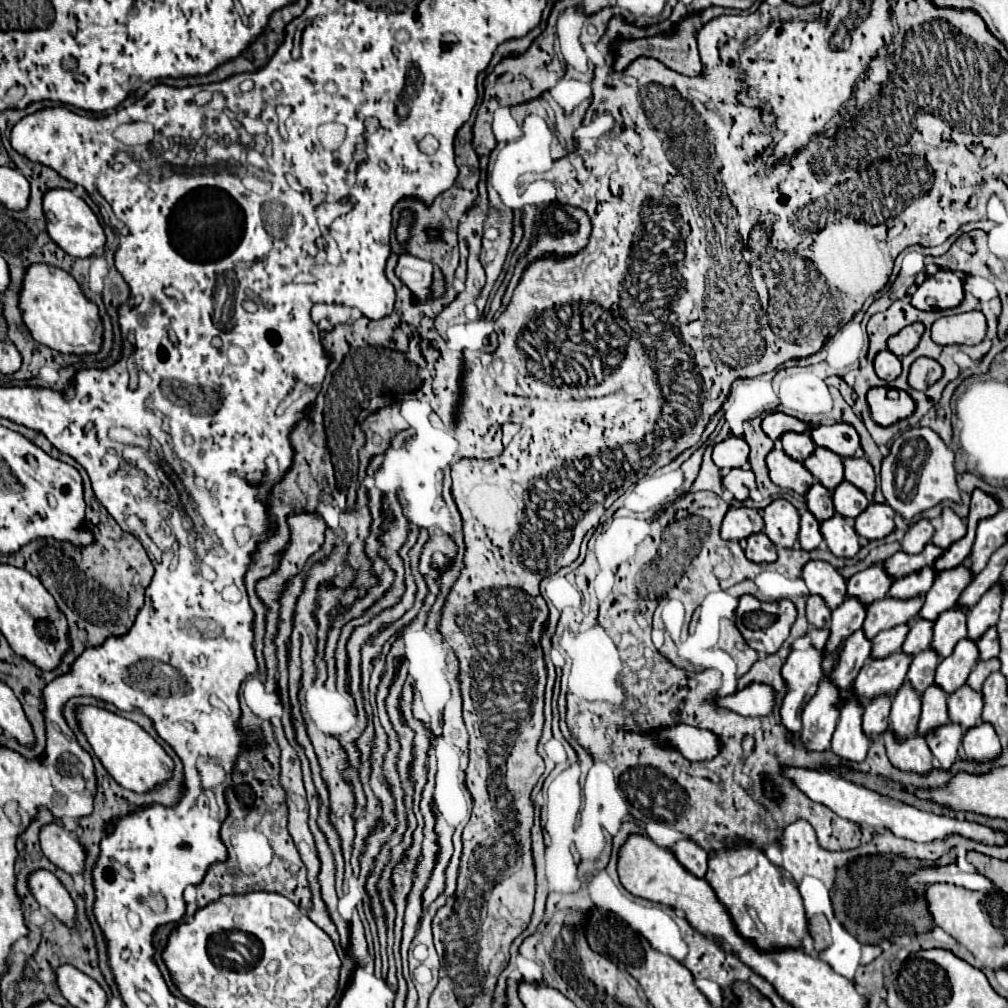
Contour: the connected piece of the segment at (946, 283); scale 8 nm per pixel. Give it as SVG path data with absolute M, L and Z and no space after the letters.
M938 270L912 294L912 306L918 310L956 308L964 300L962 278L952 270Z

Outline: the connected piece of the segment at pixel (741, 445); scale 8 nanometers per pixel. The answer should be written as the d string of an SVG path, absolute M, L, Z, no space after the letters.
M730 436L714 446L712 458L722 472L728 472L732 468L742 468L744 464L748 464L748 444L742 438Z

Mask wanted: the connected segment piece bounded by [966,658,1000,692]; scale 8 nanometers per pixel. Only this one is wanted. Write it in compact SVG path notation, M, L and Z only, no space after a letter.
M992 658L990 662L982 662L982 660L980 660L980 662L976 664L976 668L970 672L966 684L968 684L972 690L980 692L984 680L986 680L992 672L996 672L996 670L1000 670L1000 666L998 666L998 658Z

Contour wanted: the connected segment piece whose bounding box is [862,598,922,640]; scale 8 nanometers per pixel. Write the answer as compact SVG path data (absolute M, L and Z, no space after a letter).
M882 598L866 606L864 620L864 636L872 640L880 630L894 628L898 624L910 622L914 614L918 614L918 606L922 606L922 598L912 598L910 602L898 602L896 598Z

